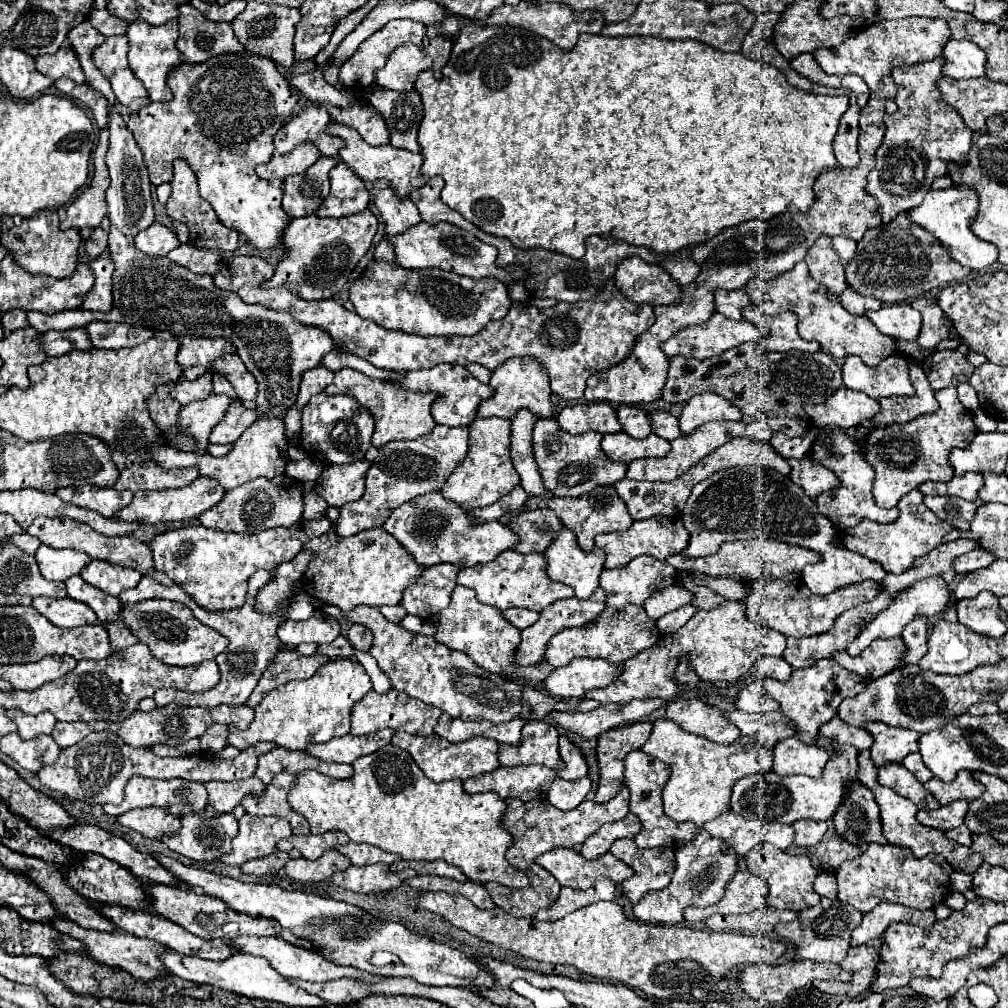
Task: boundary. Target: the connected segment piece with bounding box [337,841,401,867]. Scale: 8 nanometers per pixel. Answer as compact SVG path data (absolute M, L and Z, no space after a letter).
M349 841L347 845L339 845L337 851L343 853L345 857L349 857L351 863L359 865L359 867L371 865L371 863L387 863L387 865L391 865L391 863L399 863L401 861L399 855L387 853L387 851L383 851L379 847L373 847L373 845L367 845L367 843L359 843L357 845L357 843Z

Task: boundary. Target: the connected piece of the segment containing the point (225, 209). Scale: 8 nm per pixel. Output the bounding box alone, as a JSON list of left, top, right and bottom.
[127,53,299,251]

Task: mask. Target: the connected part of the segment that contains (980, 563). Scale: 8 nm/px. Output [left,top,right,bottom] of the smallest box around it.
[953,549,995,575]

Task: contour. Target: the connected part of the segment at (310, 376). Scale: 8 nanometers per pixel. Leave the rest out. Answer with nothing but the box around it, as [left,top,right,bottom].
[297,365,333,409]

